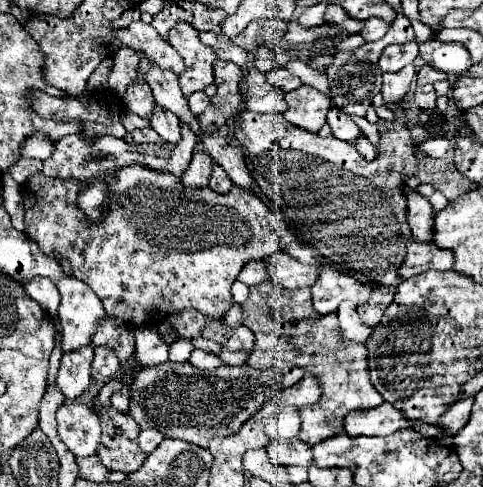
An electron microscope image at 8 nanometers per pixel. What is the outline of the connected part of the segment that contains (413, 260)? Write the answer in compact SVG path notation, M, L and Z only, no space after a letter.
M408 242L408 254L400 268L402 278L412 278L428 270L450 270L454 254L438 248L434 242Z

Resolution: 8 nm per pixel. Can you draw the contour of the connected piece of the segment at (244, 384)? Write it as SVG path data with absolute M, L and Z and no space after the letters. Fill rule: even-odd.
M164 362L154 368L140 368L132 382L130 390L130 416L138 422L138 426L144 428L156 428L166 438L180 438L190 444L206 448L210 438L214 436L230 436L240 430L240 426L272 396L276 396L278 390L288 388L296 384L304 376L302 368L296 364L280 364L270 370L256 370L248 364L244 366L220 366L214 370L200 370L192 364L176 364L176 362Z

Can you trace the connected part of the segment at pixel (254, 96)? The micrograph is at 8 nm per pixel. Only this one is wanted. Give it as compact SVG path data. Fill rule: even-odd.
M250 70L246 74L246 84L248 84L248 94L246 94L248 110L260 112L260 114L272 114L272 112L286 110L286 102L284 102L286 94L270 86L266 74L258 70Z

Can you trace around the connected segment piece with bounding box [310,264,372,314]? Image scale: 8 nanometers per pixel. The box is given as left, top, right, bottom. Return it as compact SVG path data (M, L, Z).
M330 266L320 268L318 282L310 288L312 290L312 302L314 310L318 314L332 314L338 310L340 302L366 302L372 294L372 286L366 282L360 282L344 272L338 272Z

